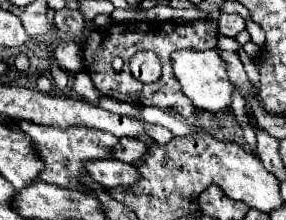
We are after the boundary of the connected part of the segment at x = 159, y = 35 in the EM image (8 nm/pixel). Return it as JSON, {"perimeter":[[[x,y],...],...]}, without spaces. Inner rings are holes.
{"perimeter":[[[141,21],[141,23],[111,23],[109,27],[99,27],[93,29],[83,43],[83,59],[85,59],[85,69],[89,71],[93,83],[97,89],[101,89],[107,97],[113,97],[117,101],[133,103],[133,105],[157,105],[161,109],[165,107],[175,107],[183,117],[195,115],[195,105],[183,95],[179,81],[175,81],[173,67],[171,67],[171,53],[179,49],[215,49],[217,47],[217,21],[189,21],[189,23],[175,23],[175,21],[165,21],[165,23],[155,23],[155,21]],[[149,49],[153,51],[163,65],[163,75],[155,83],[141,83],[135,81],[135,77],[129,73],[129,59],[137,53]],[[121,57],[123,59],[123,69],[115,71],[113,69],[113,59]]]}

